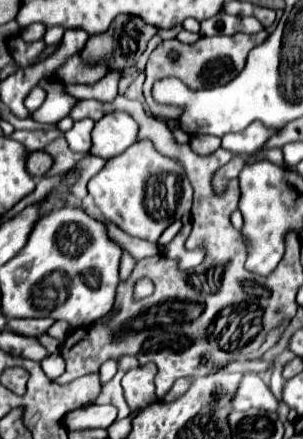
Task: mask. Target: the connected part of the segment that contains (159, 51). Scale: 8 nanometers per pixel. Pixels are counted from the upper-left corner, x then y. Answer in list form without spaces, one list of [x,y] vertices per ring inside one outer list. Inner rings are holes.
[[[262,29],[260,33],[252,33],[252,35],[236,33],[230,37],[200,37],[194,45],[184,45],[178,39],[170,39],[170,41],[160,43],[148,59],[146,81],[144,81],[144,97],[152,109],[152,115],[164,115],[170,119],[176,117],[176,115],[172,115],[172,105],[162,105],[162,103],[156,103],[152,99],[152,85],[156,81],[166,79],[166,77],[176,77],[192,89],[218,87],[218,85],[230,83],[244,69],[244,63],[248,59],[248,51],[252,51],[252,47],[258,47],[260,43],[264,43],[264,39],[268,39],[268,35],[270,33],[266,29]],[[170,53],[176,53],[176,59],[168,57]]]

